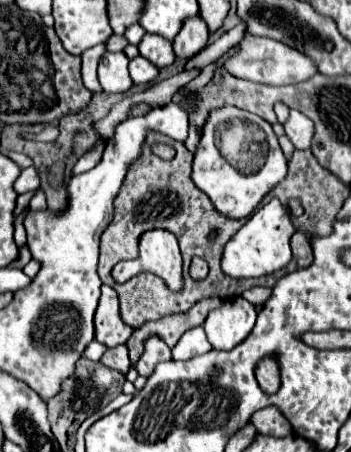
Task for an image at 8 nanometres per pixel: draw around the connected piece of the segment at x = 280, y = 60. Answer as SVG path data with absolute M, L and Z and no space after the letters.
M244 35L238 43L238 51L224 61L224 67L228 73L240 79L264 83L264 85L294 85L296 81L306 81L316 73L316 65L308 61L302 53L294 53L294 49L288 49L288 45L280 41L272 41L268 37L252 37Z

